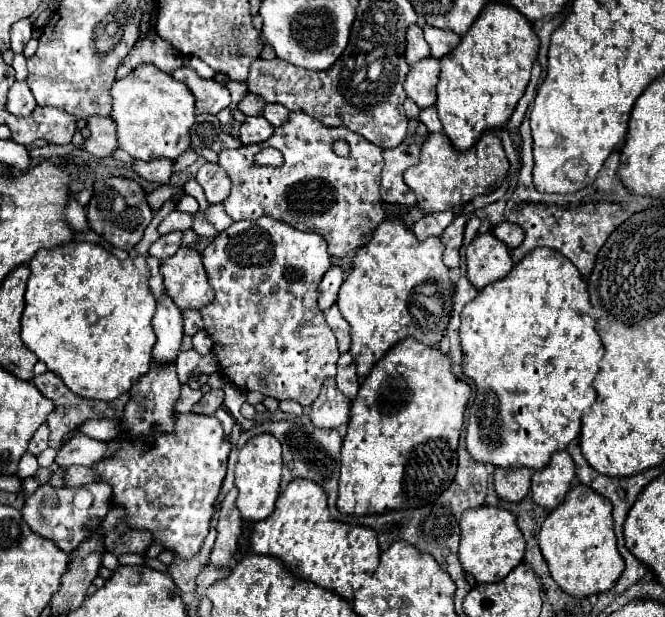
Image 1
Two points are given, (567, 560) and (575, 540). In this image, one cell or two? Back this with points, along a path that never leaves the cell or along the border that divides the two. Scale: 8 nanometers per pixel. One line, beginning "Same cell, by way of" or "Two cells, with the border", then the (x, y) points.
Same cell, by way of (572, 552)

